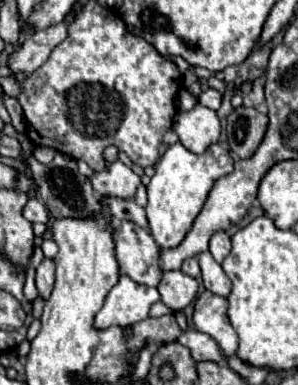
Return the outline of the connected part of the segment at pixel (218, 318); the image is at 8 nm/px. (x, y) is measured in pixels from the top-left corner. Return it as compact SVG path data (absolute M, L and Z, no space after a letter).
M210 291L198 295L192 321L198 331L208 333L220 345L224 355L234 355L238 349L238 335L234 335L234 329L230 327L224 297Z

